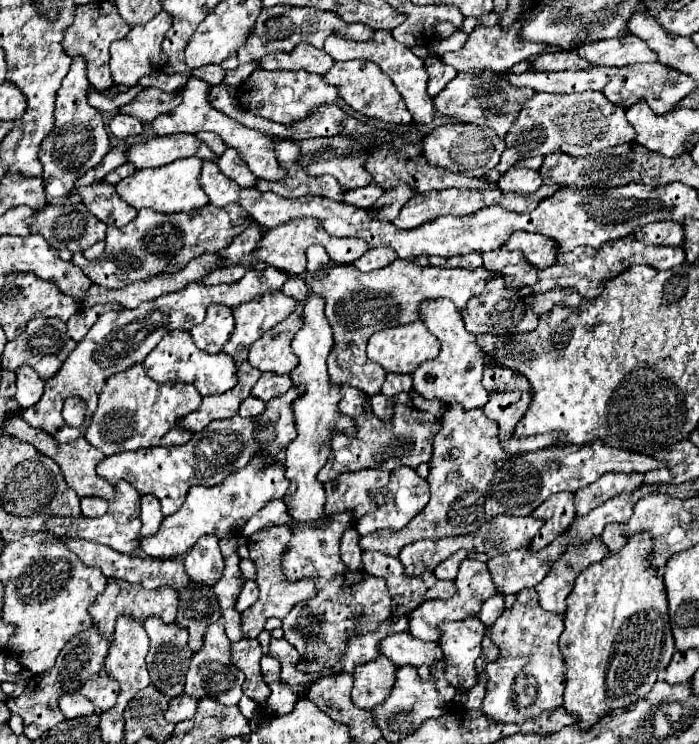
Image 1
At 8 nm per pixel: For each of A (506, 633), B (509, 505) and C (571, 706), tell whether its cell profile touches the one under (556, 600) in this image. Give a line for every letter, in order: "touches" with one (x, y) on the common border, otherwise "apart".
A: touches (542, 607)
B: apart
C: touches (577, 577)

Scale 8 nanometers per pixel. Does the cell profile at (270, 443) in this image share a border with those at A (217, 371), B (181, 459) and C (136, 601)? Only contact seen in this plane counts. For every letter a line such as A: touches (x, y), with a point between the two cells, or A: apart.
A: apart
B: touches (256, 432)
C: apart

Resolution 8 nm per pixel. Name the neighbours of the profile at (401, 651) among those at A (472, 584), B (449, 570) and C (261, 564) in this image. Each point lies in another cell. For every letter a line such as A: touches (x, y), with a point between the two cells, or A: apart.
A: touches (421, 639)
B: apart
C: apart

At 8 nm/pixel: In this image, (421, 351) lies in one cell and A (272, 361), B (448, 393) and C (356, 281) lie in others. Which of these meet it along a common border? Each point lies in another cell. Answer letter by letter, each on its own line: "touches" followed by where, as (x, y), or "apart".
A: apart
B: touches (436, 339)
C: touches (380, 330)

